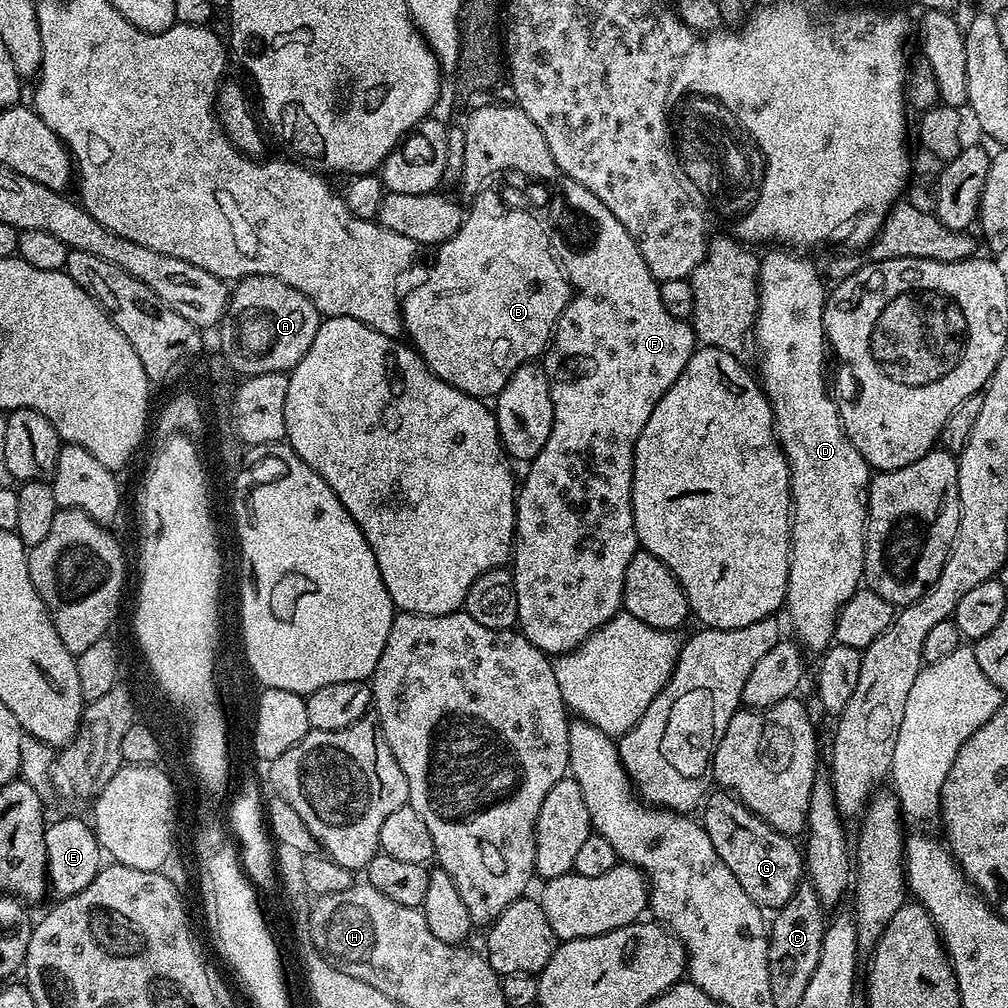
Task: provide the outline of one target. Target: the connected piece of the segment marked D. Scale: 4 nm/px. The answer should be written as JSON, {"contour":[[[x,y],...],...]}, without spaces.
{"contour":[[[776,250],[780,252],[763,253],[760,256],[760,308],[756,311],[754,325],[754,344],[760,347],[760,372],[758,371],[758,383],[764,389],[764,397],[772,407],[772,419],[776,422],[776,438],[784,450],[784,456],[788,459],[790,470],[790,486],[792,487],[792,549],[790,550],[790,570],[788,571],[788,585],[786,586],[786,613],[792,623],[795,639],[801,649],[809,653],[823,653],[824,649],[833,643],[836,635],[836,616],[840,608],[861,587],[864,579],[864,533],[868,523],[868,485],[870,483],[870,469],[867,462],[858,454],[858,450],[850,442],[850,438],[844,429],[844,423],[840,417],[838,404],[828,397],[824,389],[824,348],[826,352],[826,337],[824,334],[824,305],[826,303],[826,288],[816,273],[816,268],[808,260],[795,256],[792,250]]]}

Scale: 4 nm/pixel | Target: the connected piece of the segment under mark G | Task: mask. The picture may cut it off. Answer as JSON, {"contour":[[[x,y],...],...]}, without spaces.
{"contour":[[[731,791],[714,792],[703,805],[702,823],[706,834],[710,834],[710,842],[714,842],[714,850],[718,850],[718,858],[730,866],[730,874],[738,878],[742,890],[760,909],[779,910],[786,906],[802,880],[802,852],[797,841],[774,830],[761,816],[755,816]]]}

